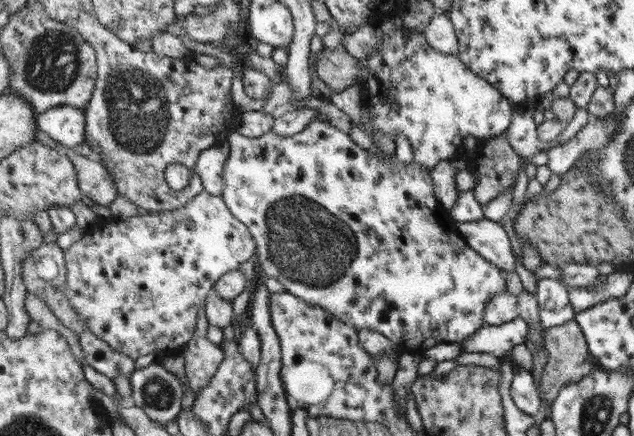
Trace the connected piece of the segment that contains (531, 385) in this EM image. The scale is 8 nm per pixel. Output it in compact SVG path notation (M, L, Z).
M519 371L511 383L511 398L526 415L540 417L543 412L541 399L531 371Z

